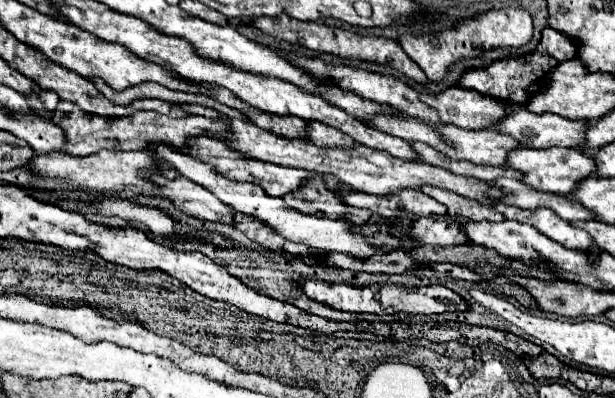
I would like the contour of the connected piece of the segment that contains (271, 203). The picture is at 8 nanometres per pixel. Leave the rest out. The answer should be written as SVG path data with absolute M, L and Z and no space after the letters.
M159 144L157 146L157 156L171 162L179 174L183 174L185 178L189 178L191 182L207 188L209 192L213 192L223 204L231 206L233 210L241 212L241 214L247 214L247 216L253 216L257 220L261 220L265 226L269 226L271 230L275 230L275 234L291 240L291 242L301 242L305 246L311 246L315 250L321 250L321 252L343 252L343 254L351 254L351 256L373 256L373 254L381 254L379 248L371 246L361 234L355 234L353 232L353 224L345 222L345 220L329 220L329 218L317 218L317 216L303 216L301 212L293 210L293 208L287 208L285 200L283 198L271 198L267 196L267 192L263 192L263 188L259 184L251 184L251 182L233 182L233 180L227 180L223 176L219 176L209 164L203 164L191 156L185 156L181 152L173 152L171 148L167 148L165 144Z

